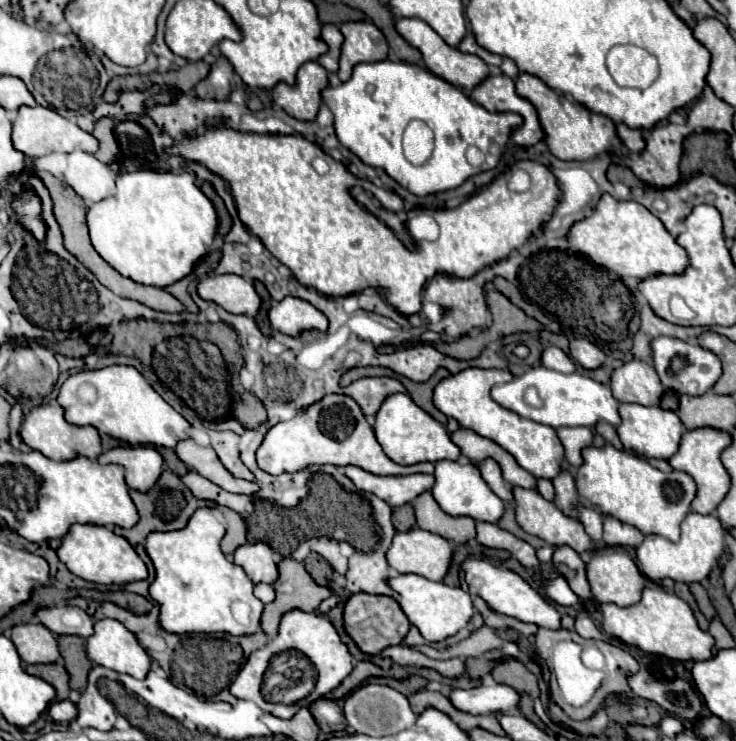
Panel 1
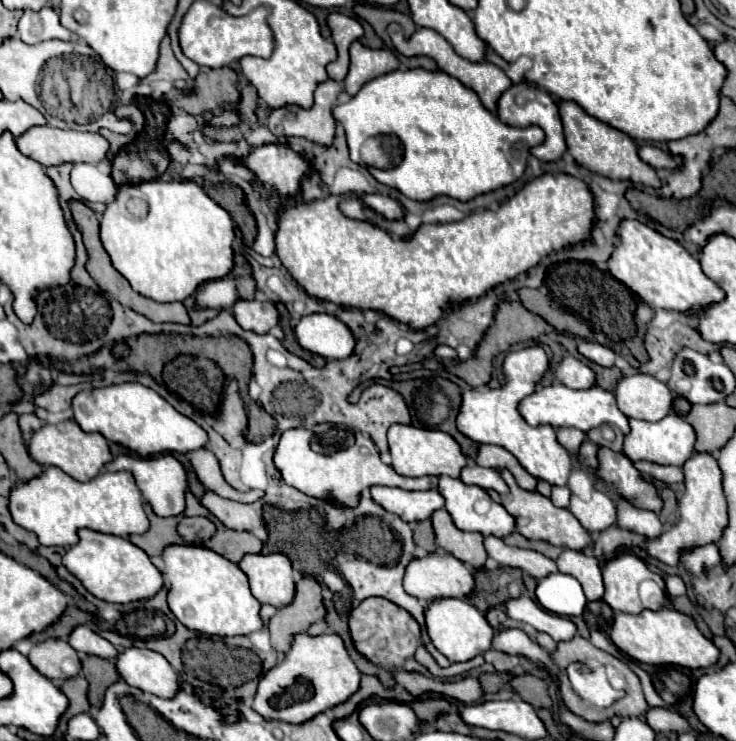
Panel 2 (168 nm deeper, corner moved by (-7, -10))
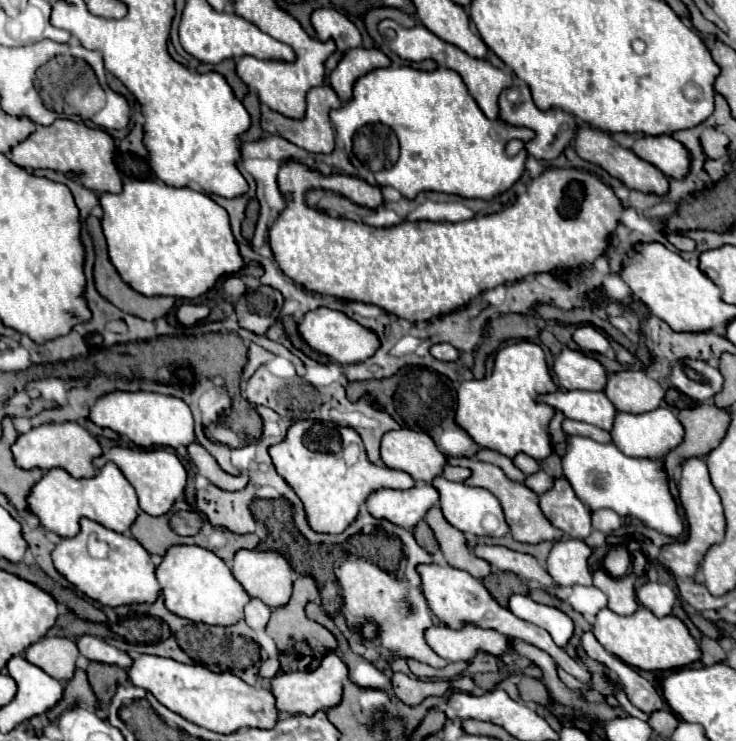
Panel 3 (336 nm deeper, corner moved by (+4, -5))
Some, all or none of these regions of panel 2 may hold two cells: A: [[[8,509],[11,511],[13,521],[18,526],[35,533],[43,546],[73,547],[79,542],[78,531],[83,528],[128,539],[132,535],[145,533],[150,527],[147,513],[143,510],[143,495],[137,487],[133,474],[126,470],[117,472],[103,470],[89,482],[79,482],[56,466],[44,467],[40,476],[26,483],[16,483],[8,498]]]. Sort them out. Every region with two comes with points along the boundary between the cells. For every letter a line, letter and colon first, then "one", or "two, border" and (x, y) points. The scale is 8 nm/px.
A: one

